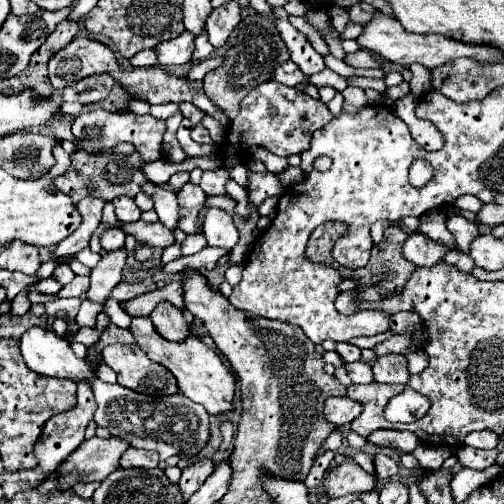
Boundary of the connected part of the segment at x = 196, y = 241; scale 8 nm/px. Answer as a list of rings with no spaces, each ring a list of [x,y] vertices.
[[[187,235],[185,241],[181,243],[181,253],[183,255],[193,255],[193,253],[199,253],[205,245],[207,243],[205,243],[203,235]]]

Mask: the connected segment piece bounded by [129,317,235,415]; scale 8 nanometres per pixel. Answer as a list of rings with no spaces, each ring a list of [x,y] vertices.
[[[135,317],[131,321],[129,331],[133,333],[137,345],[147,353],[147,357],[155,363],[161,363],[167,367],[179,385],[179,391],[189,397],[195,403],[201,403],[209,415],[225,415],[233,411],[235,401],[235,377],[233,373],[223,365],[221,357],[209,349],[203,341],[199,341],[193,333],[189,333],[189,339],[185,343],[171,343],[165,341],[151,325],[149,317]]]

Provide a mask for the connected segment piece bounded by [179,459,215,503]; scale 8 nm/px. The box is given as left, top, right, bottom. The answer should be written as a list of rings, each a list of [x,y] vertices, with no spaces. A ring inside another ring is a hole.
[[[201,459],[197,463],[193,463],[191,467],[183,469],[181,481],[179,481],[179,491],[183,495],[183,503],[189,501],[189,497],[197,491],[197,487],[201,487],[201,483],[211,475],[215,463],[209,459]]]

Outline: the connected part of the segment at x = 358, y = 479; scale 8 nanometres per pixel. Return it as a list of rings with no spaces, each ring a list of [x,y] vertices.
[[[345,459],[343,465],[339,465],[337,469],[329,471],[325,475],[325,491],[329,499],[341,497],[341,495],[349,495],[349,493],[365,493],[365,491],[373,491],[375,487],[375,477],[365,473],[357,463],[353,463],[351,459]]]

